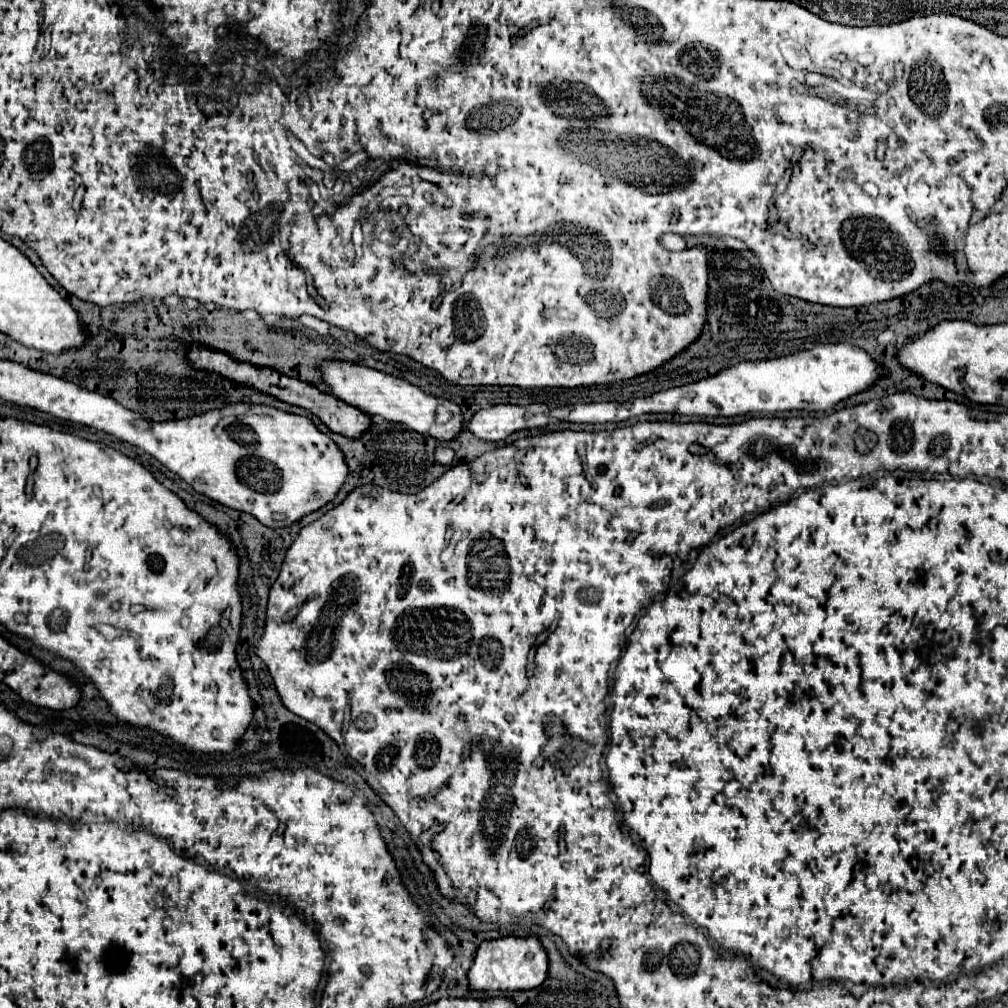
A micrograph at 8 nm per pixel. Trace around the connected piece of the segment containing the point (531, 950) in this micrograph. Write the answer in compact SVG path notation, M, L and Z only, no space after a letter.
M507 936L499 940L485 940L475 956L475 962L467 974L471 990L531 990L545 982L549 968L549 956L535 936Z

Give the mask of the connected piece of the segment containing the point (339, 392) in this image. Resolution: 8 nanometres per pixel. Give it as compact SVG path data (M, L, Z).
M325 362L325 366L321 368L321 374L325 374L325 384L329 386L329 392L333 396L345 400L347 404L353 404L355 408L359 408L361 412L369 416L381 416L389 422L405 424L409 430L425 434L425 436L433 436L441 442L451 442L463 430L461 426L463 418L459 414L453 414L453 420L447 424L437 422L439 406L461 410L455 402L425 394L419 386L413 386L403 378L395 378L391 374L379 372L379 370L361 366L361 364L351 364L351 362Z

